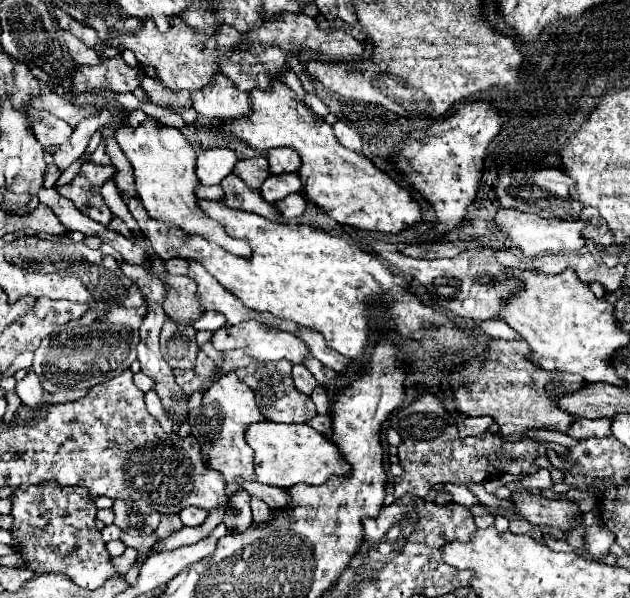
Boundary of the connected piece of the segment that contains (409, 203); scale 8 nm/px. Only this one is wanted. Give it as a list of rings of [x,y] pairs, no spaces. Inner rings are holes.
[[[276,79],[276,87],[272,87],[268,95],[264,95],[264,91],[252,91],[252,95],[252,115],[232,123],[226,121],[220,127],[220,133],[234,135],[262,152],[272,147],[296,149],[304,165],[300,167],[300,179],[306,197],[334,221],[364,231],[394,235],[422,221],[422,209],[412,199],[410,191],[400,187],[388,173],[378,169],[362,153],[342,147],[334,137],[332,125],[328,125],[322,117],[316,117],[314,111],[310,111],[288,85]]]

